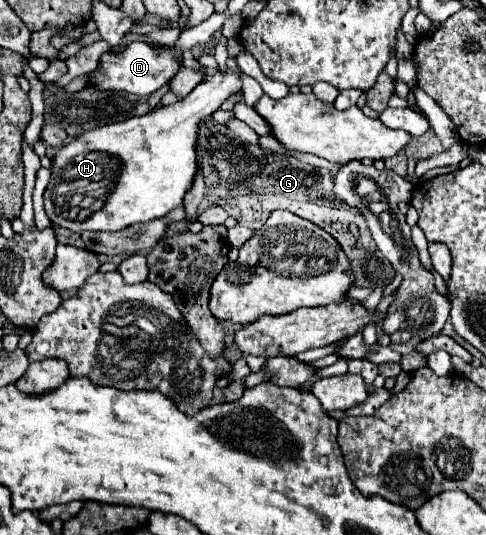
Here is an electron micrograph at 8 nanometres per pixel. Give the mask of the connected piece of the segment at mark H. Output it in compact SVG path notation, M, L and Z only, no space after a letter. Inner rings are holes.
M240 68L218 70L216 74L202 80L184 100L172 106L160 106L144 116L134 116L118 124L106 124L94 128L94 132L84 132L82 136L68 140L52 156L52 178L44 190L44 210L54 226L62 226L70 232L82 234L84 230L110 230L118 232L136 222L148 222L154 218L164 218L170 210L182 204L194 174L196 174L196 144L198 144L198 122L220 108L220 104L232 94L242 90ZM56 192L68 192L62 200L54 202Z

